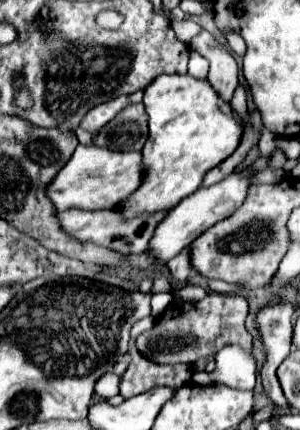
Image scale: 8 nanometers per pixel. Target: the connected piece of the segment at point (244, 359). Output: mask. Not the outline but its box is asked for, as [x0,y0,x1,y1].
[193,346,257,390]

